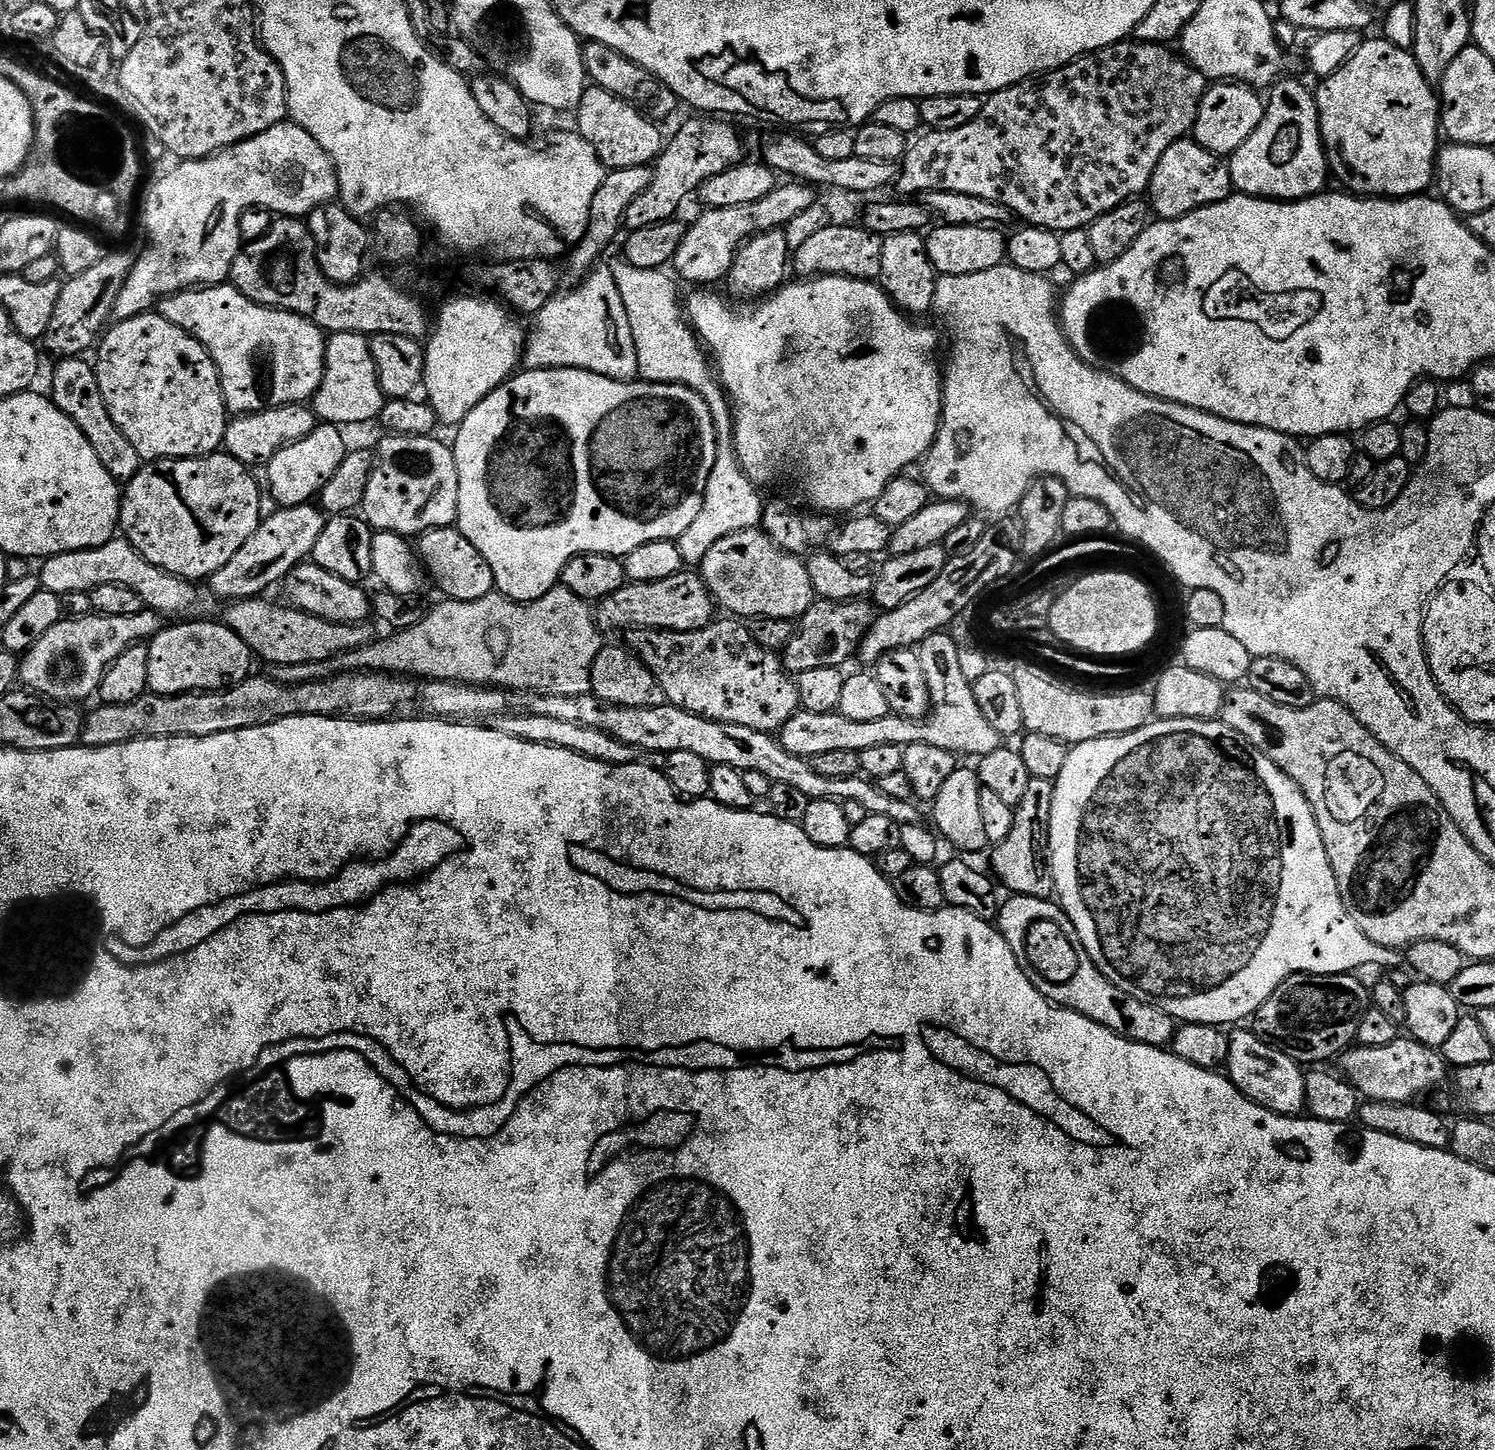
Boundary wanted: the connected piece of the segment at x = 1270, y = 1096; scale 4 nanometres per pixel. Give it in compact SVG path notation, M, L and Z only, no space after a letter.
M1233 1031L1228 1038L1226 1075L1236 1089L1258 1106L1279 1116L1300 1116L1307 1109L1306 1072L1295 1060L1257 1038L1255 1032Z

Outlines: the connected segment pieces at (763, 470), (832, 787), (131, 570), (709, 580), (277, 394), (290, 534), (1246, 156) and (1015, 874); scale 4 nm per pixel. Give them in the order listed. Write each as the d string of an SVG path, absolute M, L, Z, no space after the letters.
M818 276L815 278L800 278L793 282L785 283L783 288L776 289L771 296L761 299L759 302L748 302L745 308L731 308L727 304L729 301L723 295L715 296L712 290L696 290L689 300L686 300L686 317L688 323L692 327L692 331L699 337L701 345L706 349L707 355L710 357L711 363L714 365L715 375L719 379L719 383L727 393L728 399L731 401L732 419L735 421L736 434L736 453L740 459L740 465L744 467L744 472L758 486L764 484L772 484L775 480L789 480L790 483L796 484L796 492L805 500L809 509L815 510L820 514L833 514L832 512L848 512L860 510L863 504L871 505L882 494L882 490L886 490L886 486L895 476L907 473L911 464L919 465L921 461L927 457L928 452L932 449L932 445L936 443L936 435L940 429L940 411L944 409L944 386L942 383L941 365L936 365L936 351L940 348L940 336L932 328L927 328L924 322L917 323L915 319L909 318L905 313L893 304L890 297L880 287L879 283L870 280L855 280L849 276Z
M528 694L523 700L523 707L529 712L562 722L578 722L578 726L590 726L590 730L602 730L602 734L610 734L610 738L626 742L626 746L665 754L674 752L698 754L698 758L702 758L709 766L721 764L736 768L742 773L758 770L758 774L766 774L766 778L770 778L773 784L794 786L801 794L806 794L809 800L858 802L866 806L869 813L886 814L886 818L894 818L894 822L900 825L919 824L922 820L915 803L882 794L880 787L863 775L854 778L822 778L822 774L816 773L811 762L794 754L786 754L786 750L775 735L750 730L750 726L707 720L681 708L675 708L673 704L667 702L657 708L627 708L607 704L591 694L586 696Z
M113 538L97 548L67 552L47 557L38 568L41 589L53 592L62 598L69 598L75 592L91 594L98 586L126 586L142 598L145 609L160 613L164 618L180 618L196 604L197 585L191 580L183 580L163 572L158 566L146 562L138 550L123 538Z
M751 528L722 538L698 566L713 601L736 618L782 618L799 621L812 605L814 593L808 565L799 556L783 552L763 530Z
M231 283L188 288L184 292L166 296L158 305L158 315L166 318L166 322L174 322L174 326L189 332L208 351L220 375L229 413L247 414L287 404L303 404L311 401L322 382L326 358L324 329L318 327L313 320L307 320L293 312L255 304L232 287Z
M315 503L280 508L273 516L265 515L258 530L246 538L242 550L222 566L206 581L206 587L223 602L254 600L265 595L267 588L281 583L299 564L311 557L322 530L328 525L329 517Z
M1281 78L1272 85L1258 130L1232 153L1232 187L1237 193L1261 200L1306 200L1329 187L1330 169L1320 137L1320 111L1313 89Z
M1032 778L1026 786L1022 802L1018 802L1014 814L1014 830L1006 842L995 845L992 852L990 872L1001 885L1005 884L1009 893L1018 896L1033 896L1049 899L1053 895L1052 866L1048 854L1048 827L1050 826L1050 806L1054 806L1055 783L1046 778Z

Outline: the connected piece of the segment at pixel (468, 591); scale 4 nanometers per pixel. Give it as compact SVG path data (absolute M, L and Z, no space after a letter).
M435 528L425 532L418 540L418 555L429 581L441 592L441 597L458 602L478 602L478 598L493 595L496 579L494 570L490 570L490 562L474 550L459 528Z

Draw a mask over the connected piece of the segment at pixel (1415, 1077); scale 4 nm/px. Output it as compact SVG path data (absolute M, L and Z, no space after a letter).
M1397 1038L1390 1046L1373 1048L1353 1047L1343 1053L1343 1075L1361 1097L1391 1104L1410 1104L1419 1096L1432 1092L1444 1079L1449 1079L1450 1068L1443 1055L1435 1048L1422 1046L1411 1038Z

